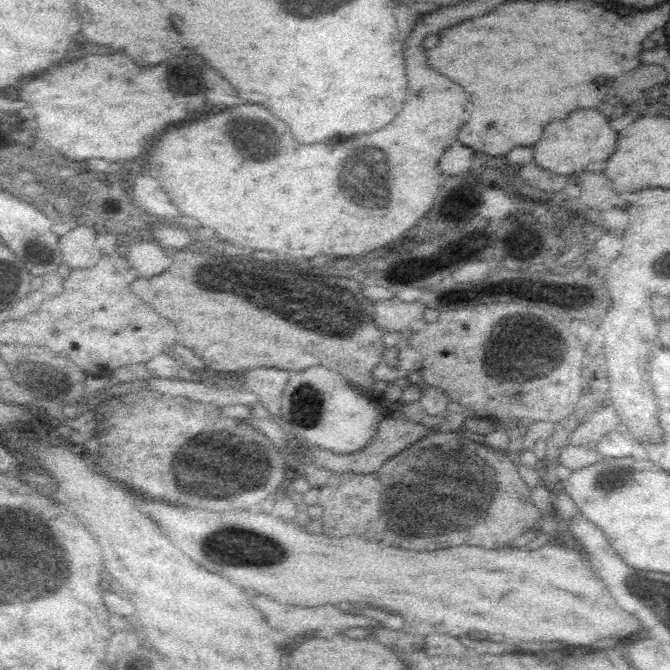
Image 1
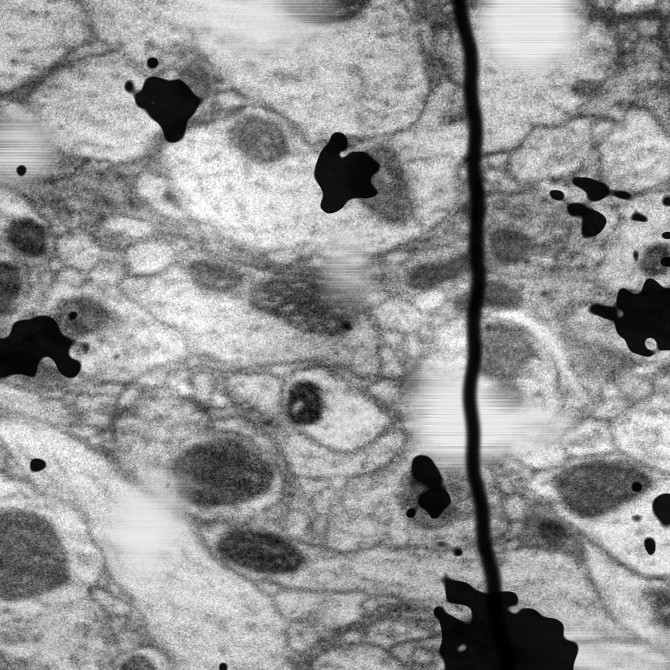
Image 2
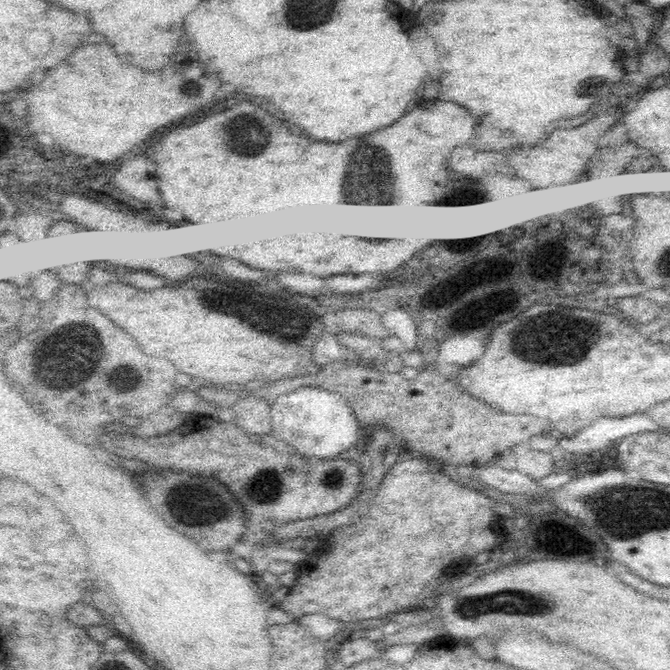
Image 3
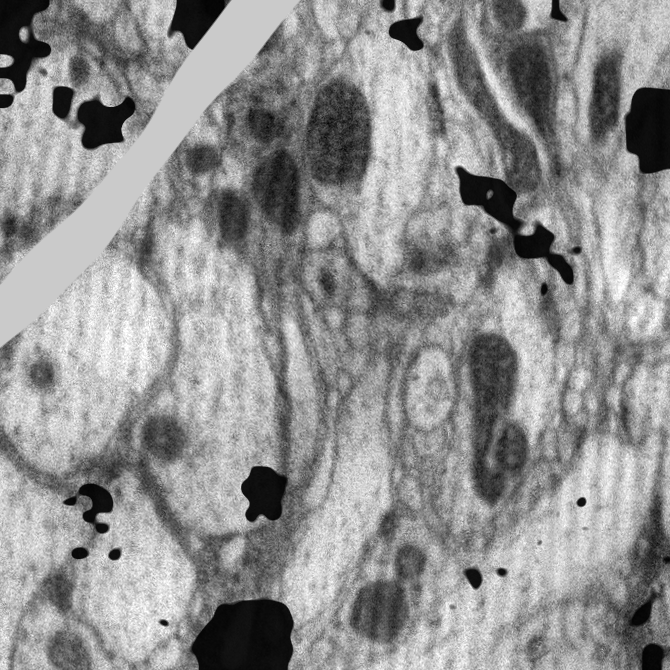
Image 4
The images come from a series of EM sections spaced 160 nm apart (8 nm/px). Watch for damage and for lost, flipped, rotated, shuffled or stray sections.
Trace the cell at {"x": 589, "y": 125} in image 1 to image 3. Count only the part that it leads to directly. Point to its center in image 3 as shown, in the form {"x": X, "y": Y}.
{"x": 557, "y": 163}

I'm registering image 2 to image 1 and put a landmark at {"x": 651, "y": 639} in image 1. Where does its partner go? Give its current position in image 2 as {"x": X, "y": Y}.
{"x": 638, "y": 640}

